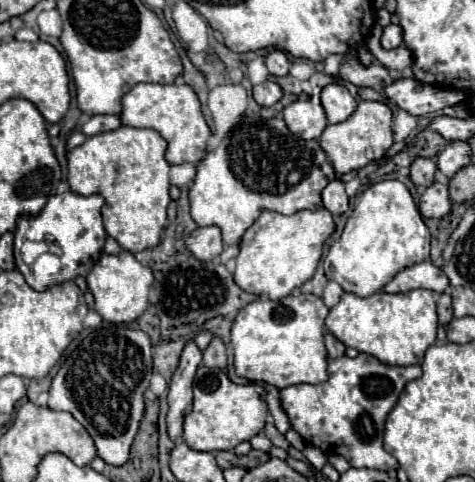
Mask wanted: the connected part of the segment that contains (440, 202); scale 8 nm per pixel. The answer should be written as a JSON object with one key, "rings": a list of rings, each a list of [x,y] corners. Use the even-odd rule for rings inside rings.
{"rings":[[[432,183],[420,197],[420,213],[424,217],[440,219],[450,211],[452,203],[448,199],[448,187],[442,183]]]}

